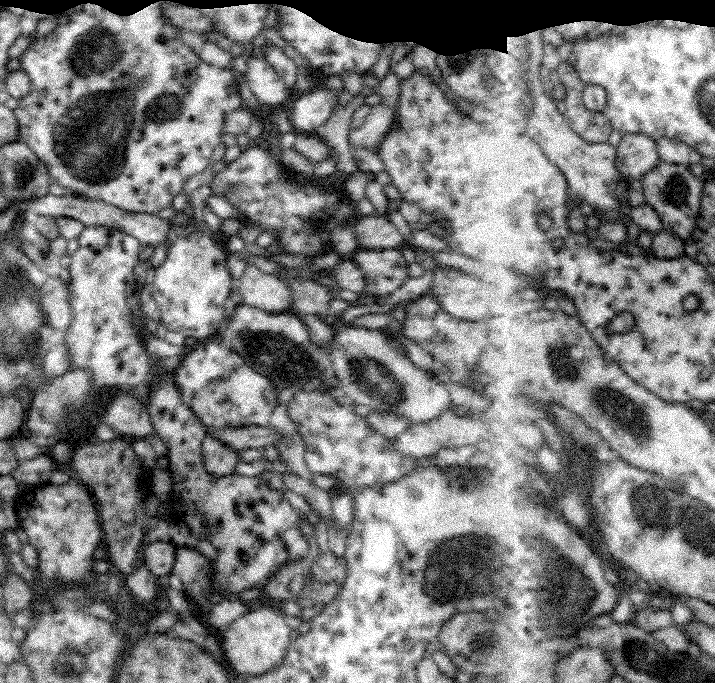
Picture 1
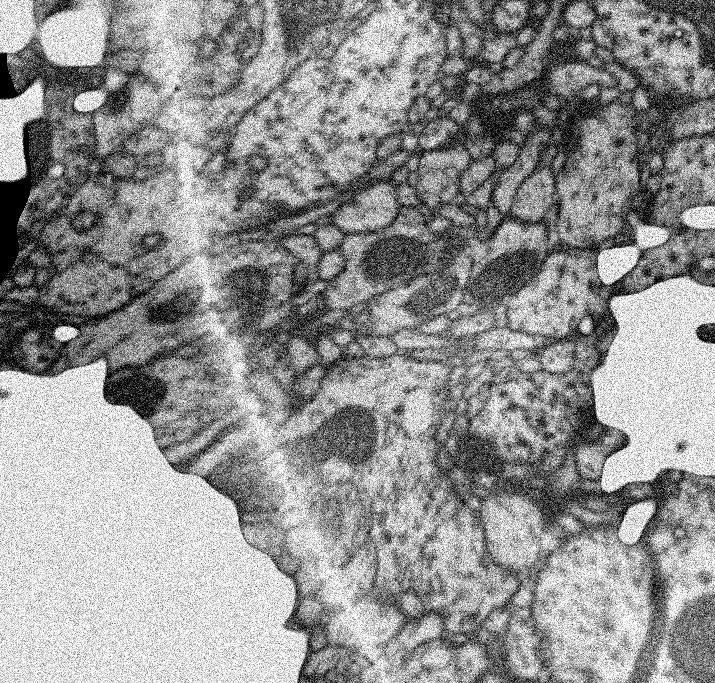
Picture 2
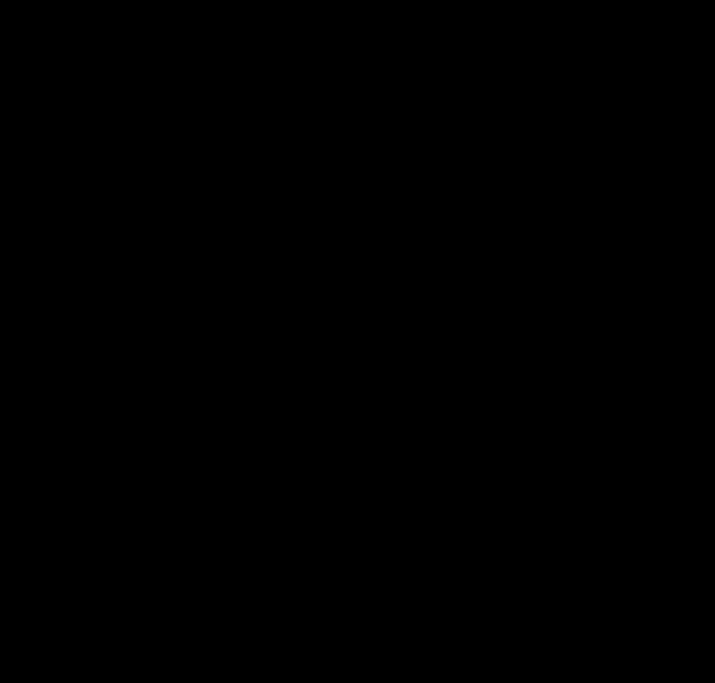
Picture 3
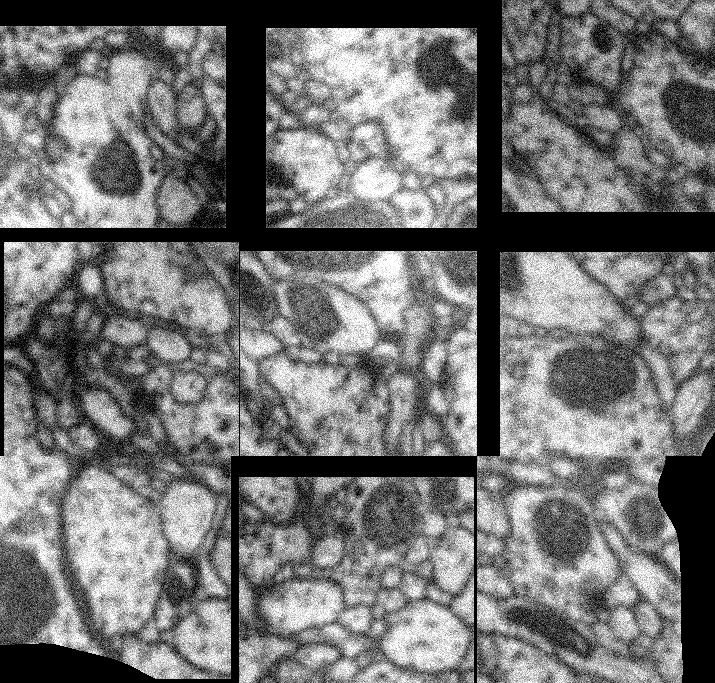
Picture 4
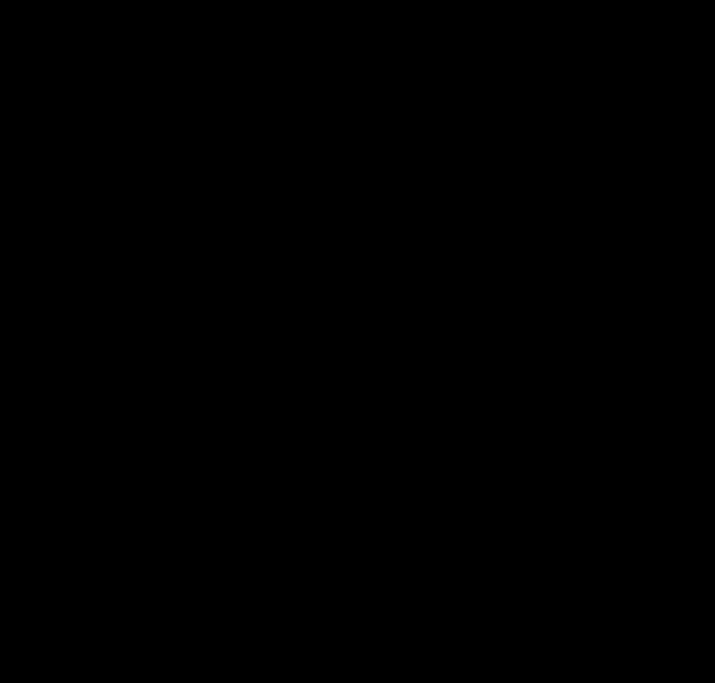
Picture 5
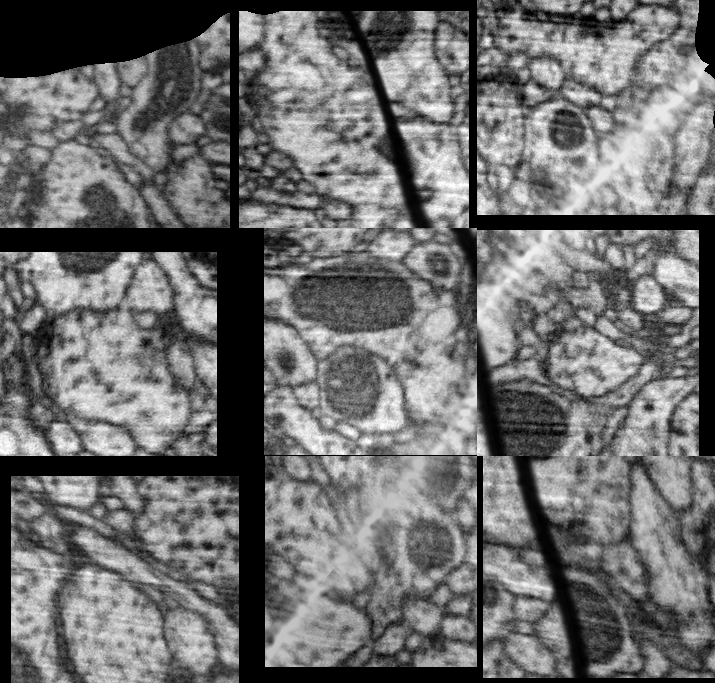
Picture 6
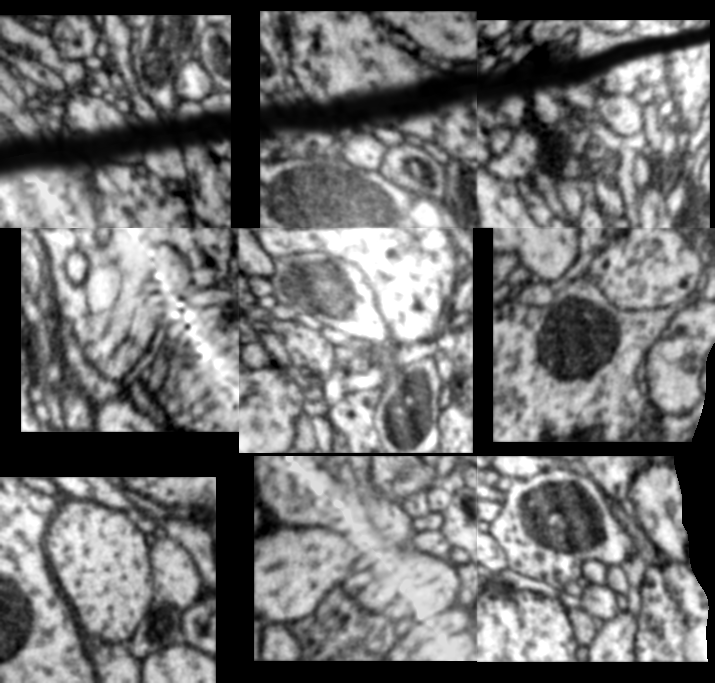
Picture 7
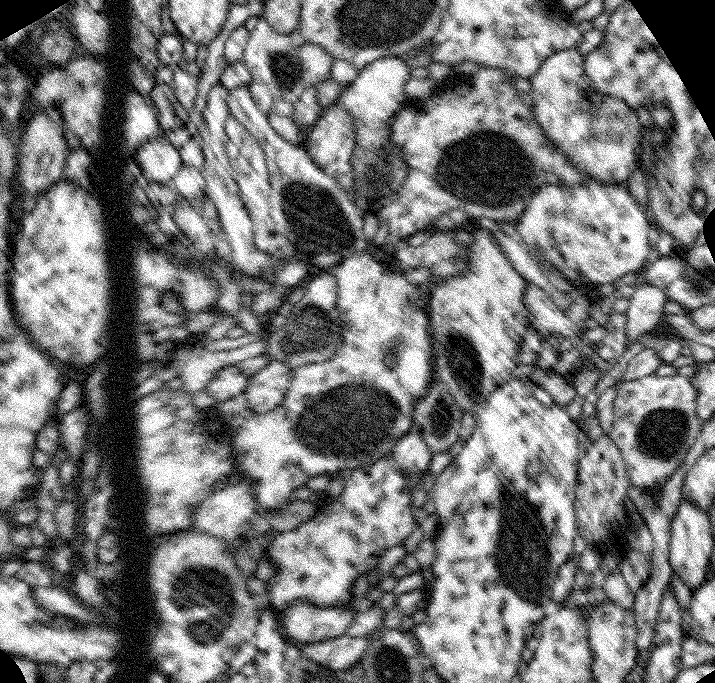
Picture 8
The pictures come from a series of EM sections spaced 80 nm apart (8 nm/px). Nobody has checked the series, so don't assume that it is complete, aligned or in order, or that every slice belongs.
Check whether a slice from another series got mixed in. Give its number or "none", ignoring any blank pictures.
none

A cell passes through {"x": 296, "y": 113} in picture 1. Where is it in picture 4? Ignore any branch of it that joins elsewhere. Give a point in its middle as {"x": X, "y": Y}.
{"x": 179, "y": 34}

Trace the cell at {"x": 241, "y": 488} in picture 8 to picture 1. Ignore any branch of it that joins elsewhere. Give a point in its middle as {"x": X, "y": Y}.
{"x": 261, "y": 291}

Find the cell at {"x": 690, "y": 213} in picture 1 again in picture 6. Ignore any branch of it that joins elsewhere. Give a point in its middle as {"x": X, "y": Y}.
{"x": 558, "y": 141}

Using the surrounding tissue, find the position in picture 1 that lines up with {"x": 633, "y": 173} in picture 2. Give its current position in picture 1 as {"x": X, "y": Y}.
{"x": 160, "y": 267}

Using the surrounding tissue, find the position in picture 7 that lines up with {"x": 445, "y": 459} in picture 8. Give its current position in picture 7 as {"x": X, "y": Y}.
{"x": 387, "y": 134}

